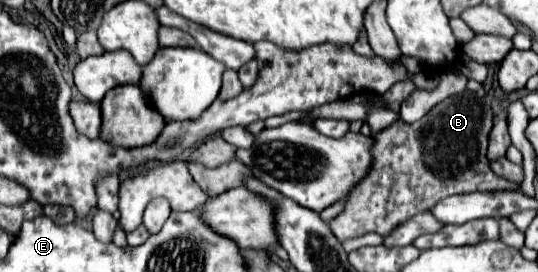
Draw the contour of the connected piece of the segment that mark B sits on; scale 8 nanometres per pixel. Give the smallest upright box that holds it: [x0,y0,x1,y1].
[328,91,520,241]

